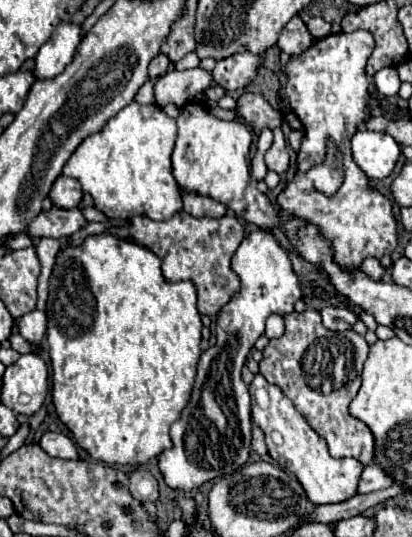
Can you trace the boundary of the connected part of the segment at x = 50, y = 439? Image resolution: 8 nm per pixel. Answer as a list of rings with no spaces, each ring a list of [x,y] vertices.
[[[46,432],[40,440],[40,448],[44,452],[48,452],[50,456],[54,458],[64,458],[64,460],[80,460],[78,456],[78,448],[76,444],[64,436],[64,434],[58,434],[58,432]]]

